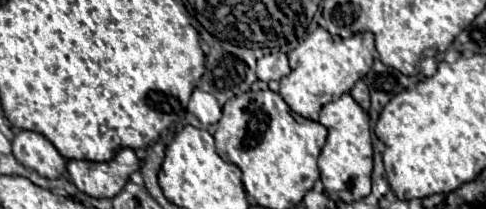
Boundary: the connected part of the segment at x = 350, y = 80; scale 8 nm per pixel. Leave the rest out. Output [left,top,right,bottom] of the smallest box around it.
[280,27,374,121]

